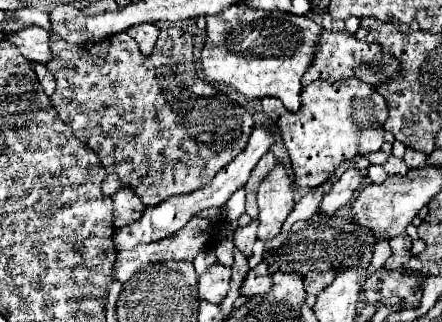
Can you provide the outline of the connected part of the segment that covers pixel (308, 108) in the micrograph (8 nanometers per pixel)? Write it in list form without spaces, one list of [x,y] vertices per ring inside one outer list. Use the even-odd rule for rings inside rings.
[[[350,76],[340,82],[312,82],[304,86],[300,94],[302,106],[298,112],[290,112],[278,102],[278,98],[262,98],[262,112],[276,124],[294,170],[294,188],[306,192],[330,178],[342,160],[360,154],[378,152],[384,144],[384,120],[386,102],[378,96],[374,86],[364,84],[360,78]]]

